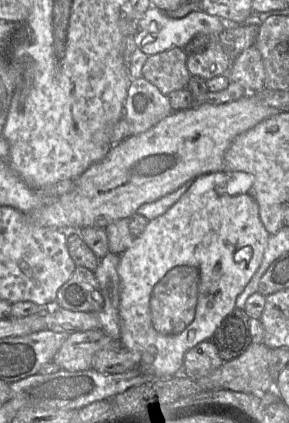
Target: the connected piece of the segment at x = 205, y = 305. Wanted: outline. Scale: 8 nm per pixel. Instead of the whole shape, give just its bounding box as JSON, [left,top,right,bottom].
[118,171,270,379]

